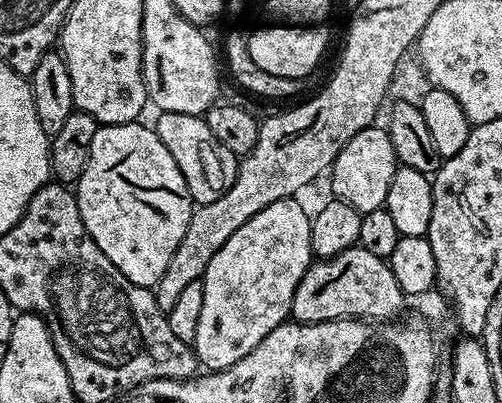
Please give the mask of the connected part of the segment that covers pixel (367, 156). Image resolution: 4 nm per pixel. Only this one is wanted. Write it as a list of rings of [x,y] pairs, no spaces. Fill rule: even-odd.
[[[373,125],[362,129],[354,133],[350,141],[346,141],[346,145],[332,163],[331,194],[361,213],[383,207],[390,193],[390,183],[394,181],[397,166],[394,141],[390,141],[387,126]]]

